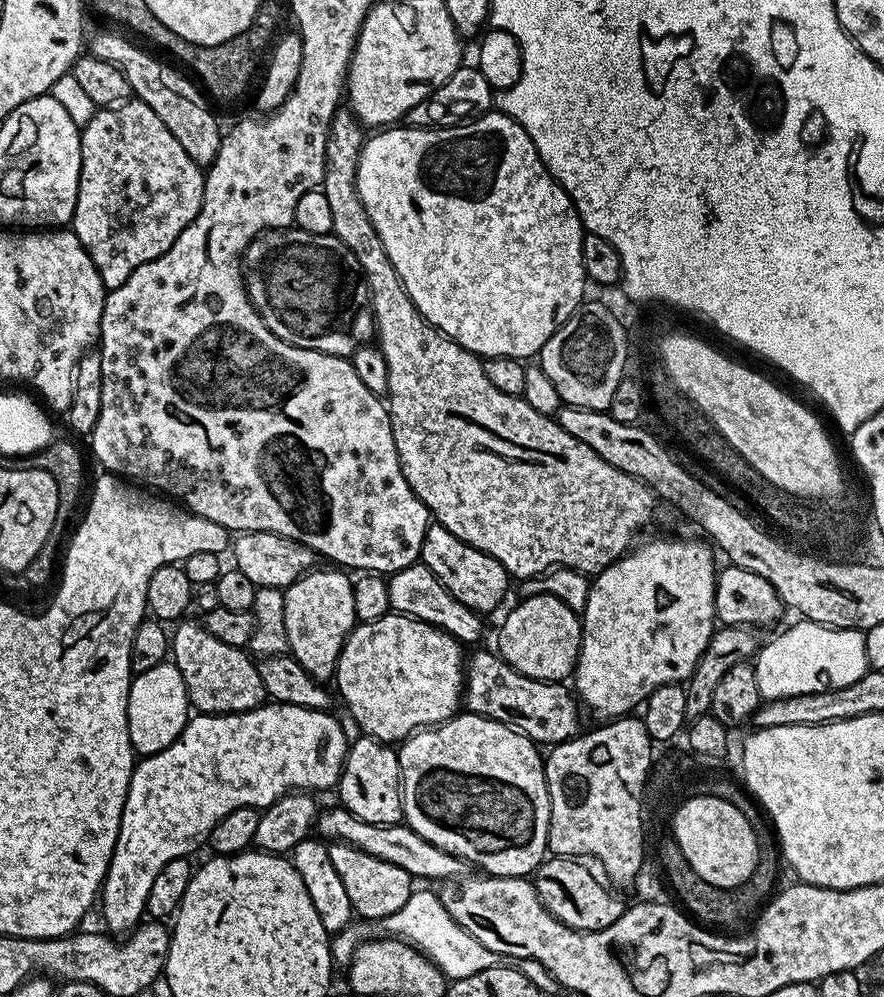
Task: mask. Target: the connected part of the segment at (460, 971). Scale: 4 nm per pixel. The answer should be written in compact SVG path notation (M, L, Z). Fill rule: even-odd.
M413 891L410 902L406 902L406 906L398 910L398 914L390 914L379 921L378 928L381 928L381 933L407 941L419 949L449 981L470 978L470 974L478 974L478 970L490 970L502 960L502 957L494 954L494 950L486 950L486 946L482 946L482 942L478 942L474 934L470 934L462 926L458 926L454 918L450 918L446 906L442 906L435 891Z

